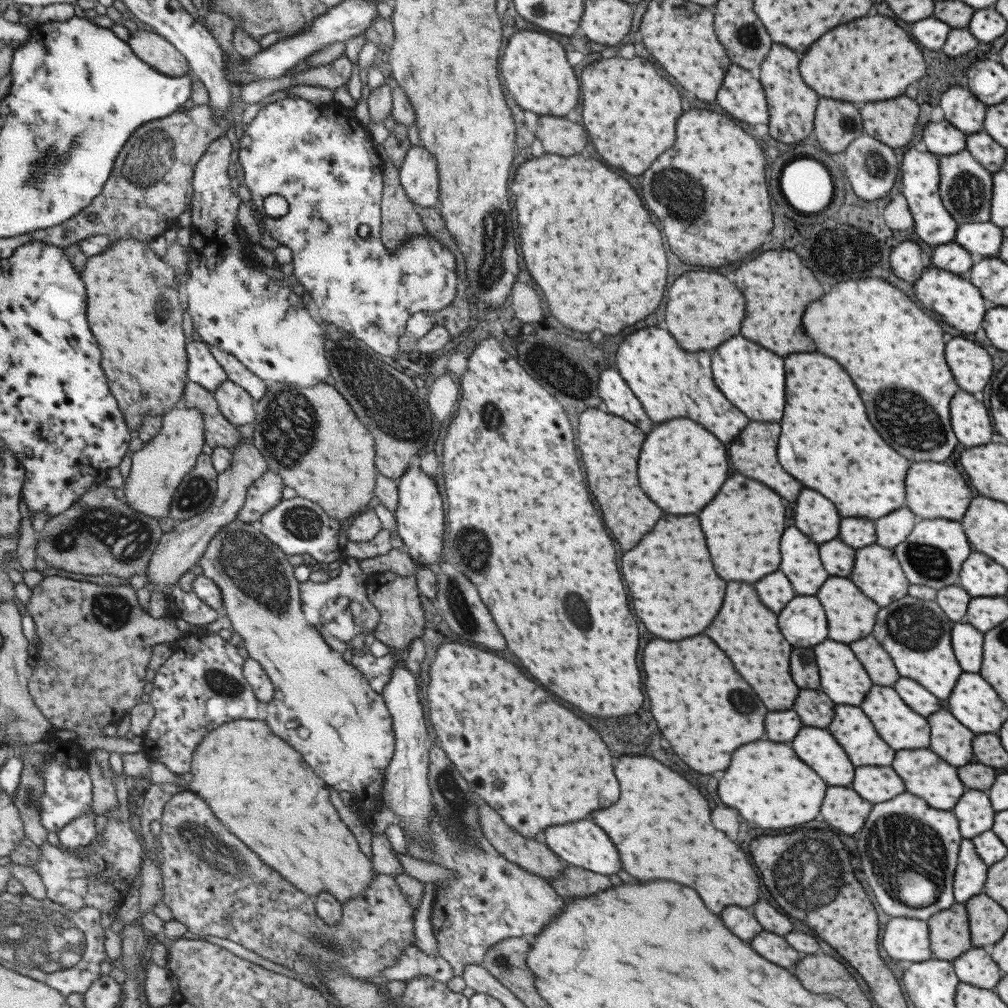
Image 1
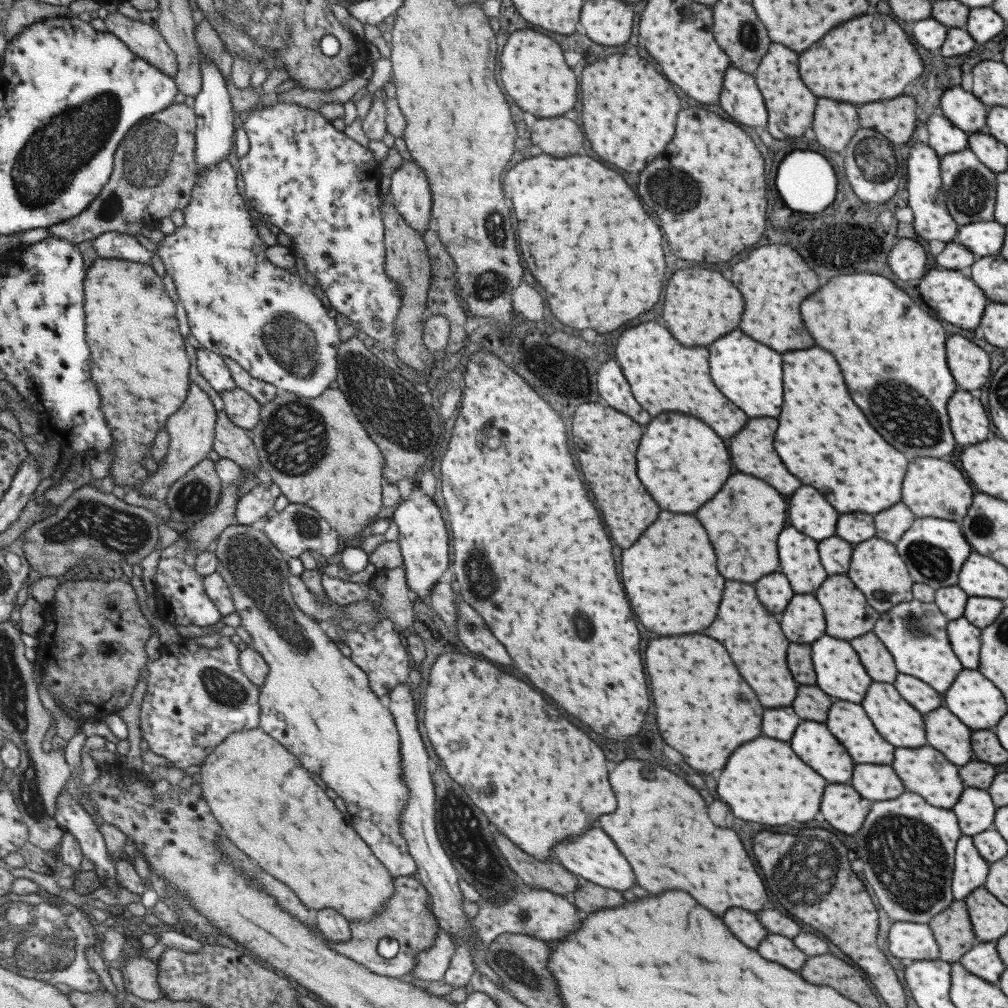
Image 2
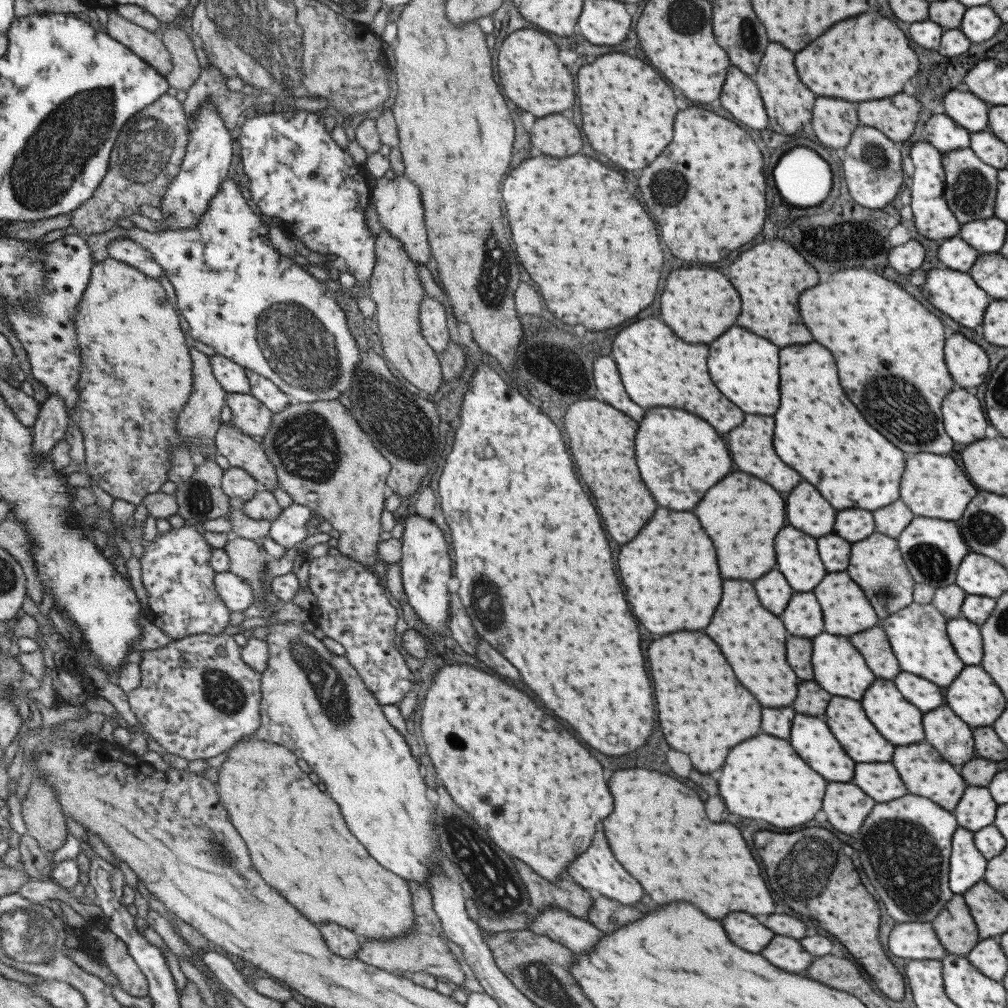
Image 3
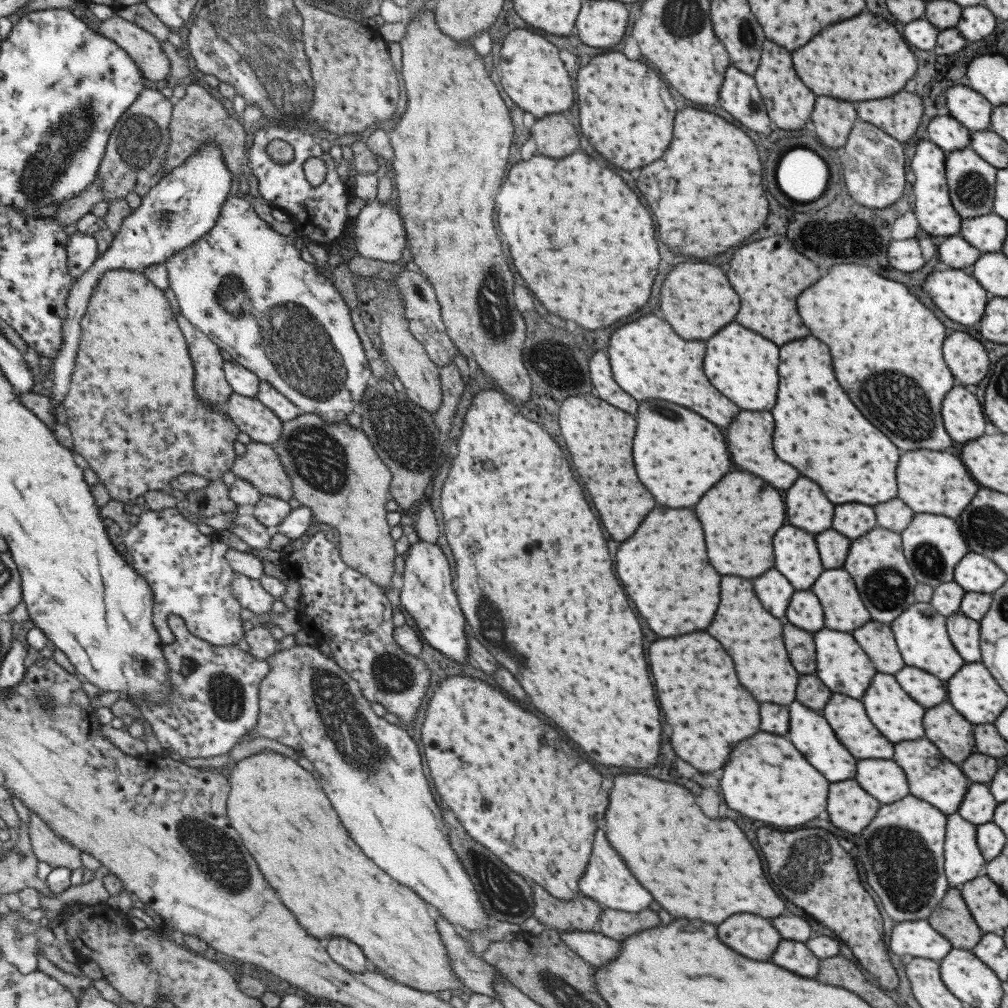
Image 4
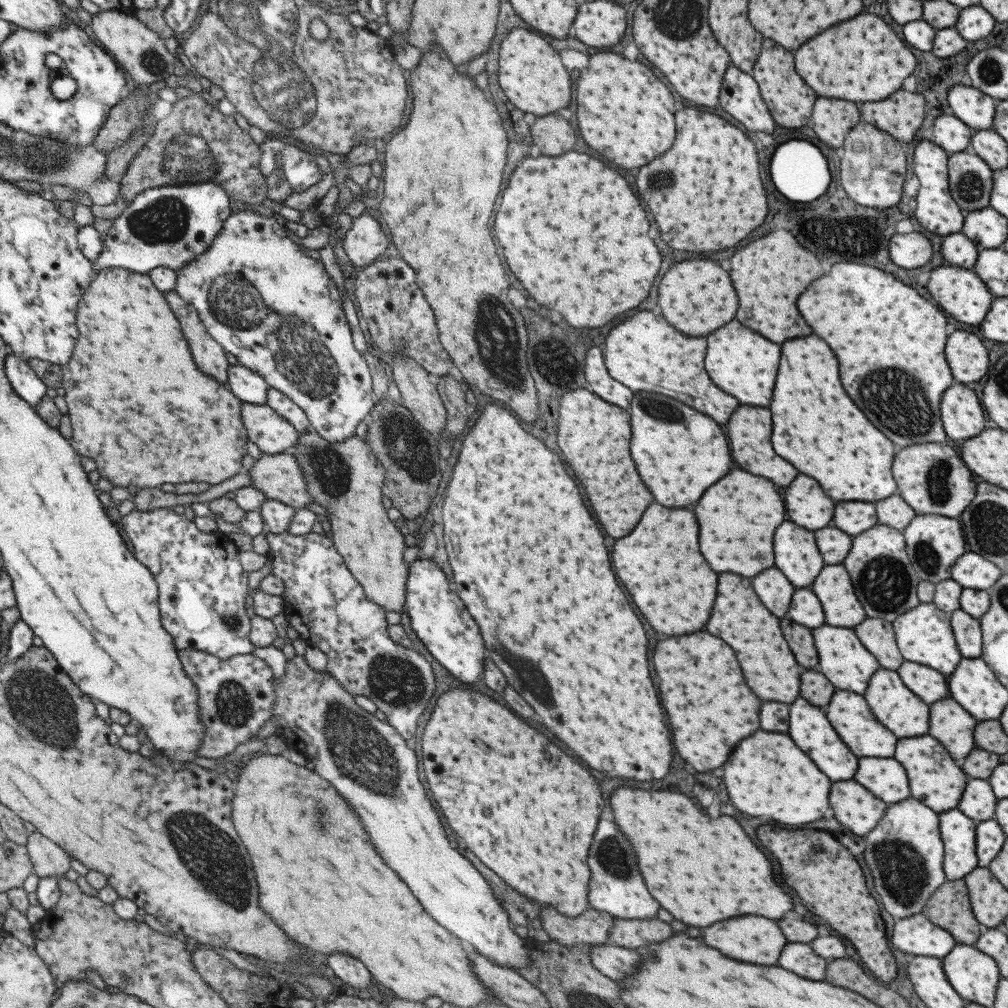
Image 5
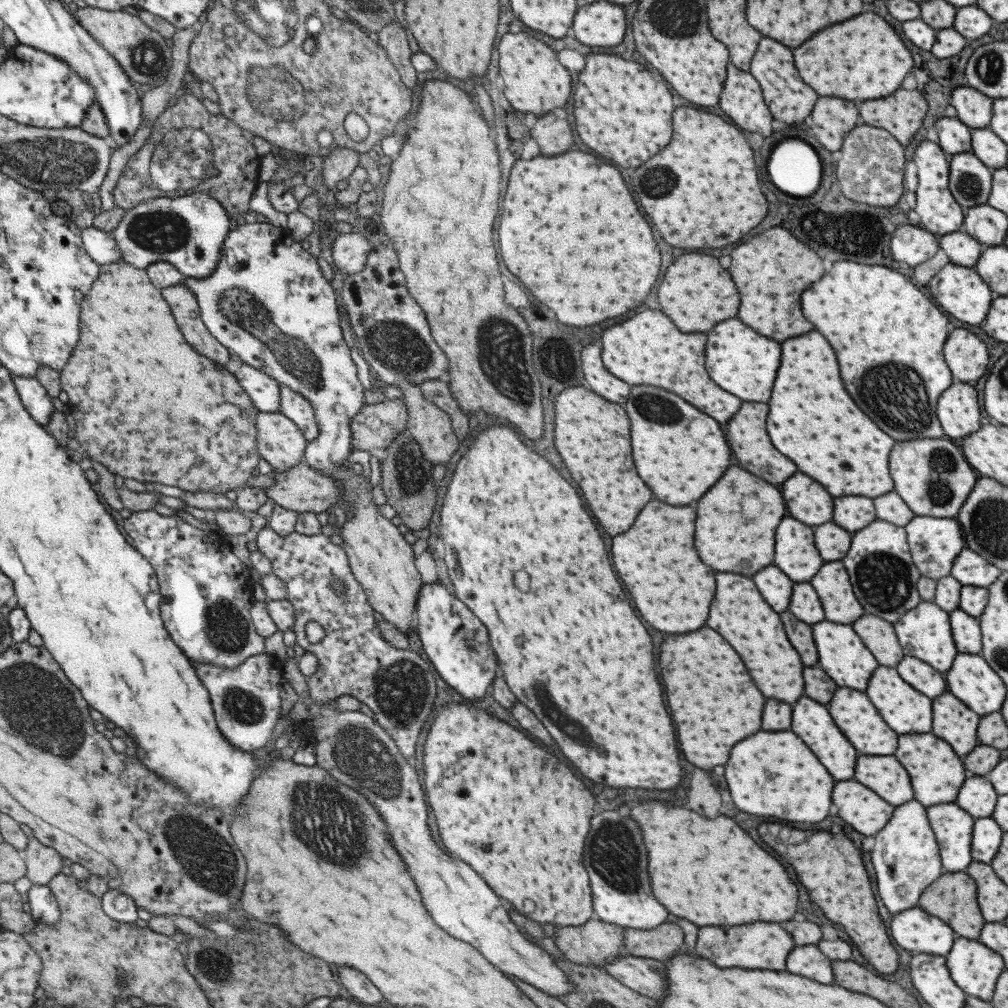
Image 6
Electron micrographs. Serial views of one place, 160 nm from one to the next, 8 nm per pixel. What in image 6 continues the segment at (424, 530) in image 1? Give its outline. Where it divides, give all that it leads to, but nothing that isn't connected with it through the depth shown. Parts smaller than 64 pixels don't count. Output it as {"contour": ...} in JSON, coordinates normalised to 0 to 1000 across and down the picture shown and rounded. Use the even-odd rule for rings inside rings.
{"contour":[[[435,576],[420,578],[420,587],[415,588],[416,603],[411,603],[410,609],[411,624],[421,648],[436,671],[463,696],[477,692],[486,686],[485,681],[493,669],[493,658],[481,623],[451,590],[445,591]]]}

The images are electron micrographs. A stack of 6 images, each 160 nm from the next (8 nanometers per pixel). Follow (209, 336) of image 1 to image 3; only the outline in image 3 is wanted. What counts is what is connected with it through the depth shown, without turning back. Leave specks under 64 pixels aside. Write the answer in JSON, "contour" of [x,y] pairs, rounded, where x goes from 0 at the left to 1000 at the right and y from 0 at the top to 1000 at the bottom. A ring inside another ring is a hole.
{"contour":[[[224,177],[221,181],[217,190],[209,197],[208,205],[205,210],[197,217],[191,226],[185,226],[184,228],[170,228],[160,229],[159,231],[147,230],[132,225],[126,229],[126,234],[122,237],[128,236],[136,242],[140,242],[149,252],[152,252],[154,258],[162,265],[163,272],[172,281],[175,288],[176,299],[175,304],[179,306],[185,324],[188,328],[188,335],[193,335],[199,339],[209,343],[214,347],[215,351],[221,352],[231,356],[235,361],[241,362],[244,366],[253,368],[270,377],[283,391],[291,398],[297,400],[312,400],[319,397],[332,397],[340,391],[346,390],[349,382],[352,368],[357,362],[359,356],[359,349],[356,349],[352,335],[346,327],[344,321],[344,313],[338,308],[338,304],[334,302],[332,292],[324,282],[314,278],[313,274],[309,274],[302,264],[294,262],[289,255],[277,252],[269,238],[267,238],[267,225],[263,223],[259,217],[259,213],[253,212],[251,206],[245,202],[245,196],[241,196],[239,192],[239,186],[235,181],[229,177]]]}

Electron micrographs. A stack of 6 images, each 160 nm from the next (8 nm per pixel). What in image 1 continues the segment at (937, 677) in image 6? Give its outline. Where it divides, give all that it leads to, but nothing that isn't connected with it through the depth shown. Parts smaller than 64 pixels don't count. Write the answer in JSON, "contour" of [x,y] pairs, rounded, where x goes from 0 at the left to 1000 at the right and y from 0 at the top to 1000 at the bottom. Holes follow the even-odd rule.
{"contour":[[[892,673],[888,677],[888,687],[890,690],[906,704],[910,706],[912,710],[922,710],[926,708],[928,704],[932,704],[932,694],[928,690],[924,690],[916,681],[912,681],[910,677],[906,675],[900,675],[900,673]]]}

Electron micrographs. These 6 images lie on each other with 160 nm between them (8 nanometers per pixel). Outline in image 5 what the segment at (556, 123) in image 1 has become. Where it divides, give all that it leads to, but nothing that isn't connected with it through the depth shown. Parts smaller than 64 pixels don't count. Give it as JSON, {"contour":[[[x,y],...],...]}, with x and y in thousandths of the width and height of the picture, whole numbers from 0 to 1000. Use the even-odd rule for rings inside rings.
{"contour":[[[553,113],[531,117],[527,124],[527,137],[535,151],[541,155],[555,155],[566,149],[570,143],[568,127]]]}

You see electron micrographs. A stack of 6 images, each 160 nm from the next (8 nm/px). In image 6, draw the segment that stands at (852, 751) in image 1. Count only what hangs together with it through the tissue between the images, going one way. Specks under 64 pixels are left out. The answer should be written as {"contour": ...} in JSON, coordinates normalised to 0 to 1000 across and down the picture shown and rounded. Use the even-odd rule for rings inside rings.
{"contour":[[[830,683],[824,696],[820,698],[820,704],[828,716],[828,720],[836,726],[836,730],[844,736],[844,740],[854,748],[864,750],[882,750],[888,746],[890,728],[880,722],[880,718],[874,714],[874,710],[868,706],[864,696],[856,687],[848,687],[842,683]]]}

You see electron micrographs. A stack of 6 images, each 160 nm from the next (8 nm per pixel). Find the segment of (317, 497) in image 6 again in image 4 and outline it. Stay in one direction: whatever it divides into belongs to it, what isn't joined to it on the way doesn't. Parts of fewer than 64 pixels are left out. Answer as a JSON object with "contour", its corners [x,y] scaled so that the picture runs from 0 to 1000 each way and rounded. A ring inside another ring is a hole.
{"contour":[[[251,437],[244,441],[244,449],[235,452],[230,469],[236,475],[249,478],[260,491],[277,493],[279,496],[292,494],[292,481],[269,441]]]}

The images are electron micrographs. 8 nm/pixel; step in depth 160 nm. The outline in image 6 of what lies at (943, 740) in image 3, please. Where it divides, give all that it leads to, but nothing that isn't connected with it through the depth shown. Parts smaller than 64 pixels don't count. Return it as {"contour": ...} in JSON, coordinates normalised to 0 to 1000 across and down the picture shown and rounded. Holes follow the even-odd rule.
{"contour":[[[936,688],[924,696],[926,702],[926,718],[924,726],[938,734],[949,750],[957,750],[963,742],[967,742],[967,722],[971,710],[957,702],[947,690]]]}

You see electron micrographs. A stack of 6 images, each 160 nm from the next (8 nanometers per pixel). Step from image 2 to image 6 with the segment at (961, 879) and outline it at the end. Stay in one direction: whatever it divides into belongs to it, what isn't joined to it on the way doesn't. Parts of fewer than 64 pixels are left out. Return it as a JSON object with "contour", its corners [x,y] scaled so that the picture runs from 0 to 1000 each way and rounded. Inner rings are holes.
{"contour":[[[946,796],[918,800],[920,813],[926,824],[935,861],[949,865],[964,854],[962,833],[966,812]]]}

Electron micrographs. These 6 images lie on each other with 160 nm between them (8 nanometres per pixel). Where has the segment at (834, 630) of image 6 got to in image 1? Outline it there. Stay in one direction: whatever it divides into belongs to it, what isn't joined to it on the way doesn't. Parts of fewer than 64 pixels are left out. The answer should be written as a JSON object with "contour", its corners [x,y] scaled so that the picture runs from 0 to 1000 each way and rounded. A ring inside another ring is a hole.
{"contour":[[[816,635],[807,647],[813,663],[813,679],[822,694],[828,698],[852,700],[864,677],[846,647],[838,639],[826,635]]]}

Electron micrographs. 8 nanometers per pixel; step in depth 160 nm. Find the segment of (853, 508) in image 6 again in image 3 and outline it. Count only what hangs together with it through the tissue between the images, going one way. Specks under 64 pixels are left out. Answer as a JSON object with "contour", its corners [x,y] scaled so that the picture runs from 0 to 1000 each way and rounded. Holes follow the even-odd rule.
{"contour":[[[834,506],[828,512],[826,530],[834,532],[840,538],[852,538],[866,530],[864,508],[858,506]]]}

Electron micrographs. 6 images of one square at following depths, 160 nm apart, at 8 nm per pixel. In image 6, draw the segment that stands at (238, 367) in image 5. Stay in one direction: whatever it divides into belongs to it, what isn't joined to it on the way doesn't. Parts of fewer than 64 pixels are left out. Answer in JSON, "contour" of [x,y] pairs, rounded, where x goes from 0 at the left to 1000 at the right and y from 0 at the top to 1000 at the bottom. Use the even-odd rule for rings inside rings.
{"contour":[[[241,359],[233,373],[258,409],[277,409],[280,382],[270,373]]]}

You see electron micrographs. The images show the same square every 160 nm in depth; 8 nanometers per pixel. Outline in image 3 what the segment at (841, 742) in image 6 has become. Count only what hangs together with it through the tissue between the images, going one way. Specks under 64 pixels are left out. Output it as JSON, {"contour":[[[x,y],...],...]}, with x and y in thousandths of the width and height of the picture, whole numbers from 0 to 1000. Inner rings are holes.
{"contour":[[[789,708],[787,718],[785,718],[785,728],[783,728],[783,738],[791,746],[791,750],[795,754],[799,754],[801,760],[805,764],[809,764],[813,770],[816,770],[818,774],[822,774],[822,776],[842,776],[844,774],[844,770],[846,770],[846,754],[842,754],[840,748],[836,748],[834,740],[824,730],[818,716],[814,716],[813,712]]]}

